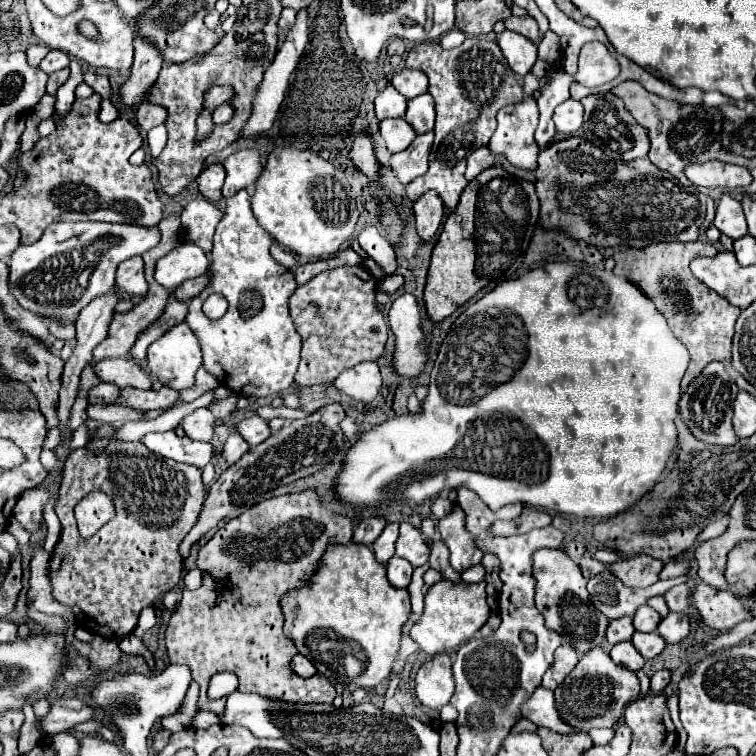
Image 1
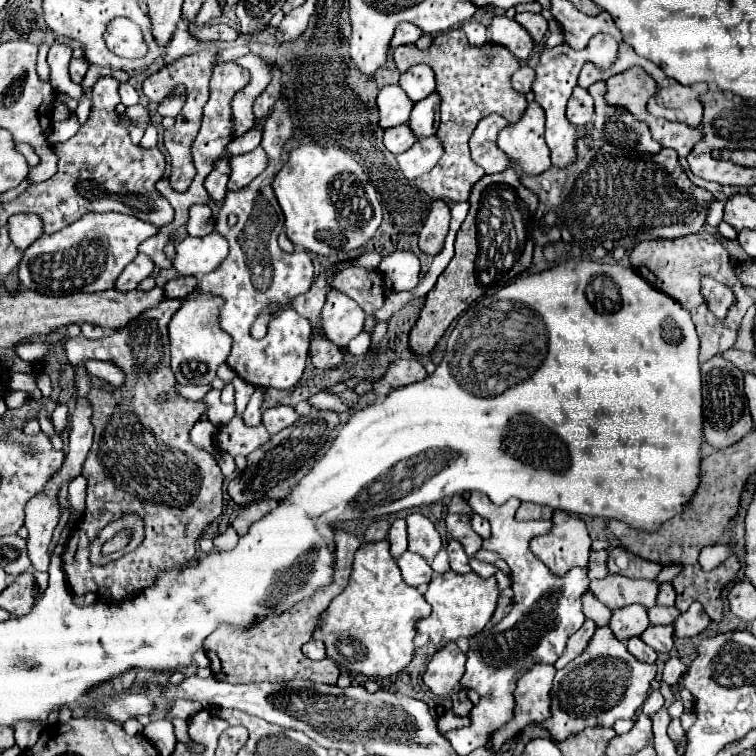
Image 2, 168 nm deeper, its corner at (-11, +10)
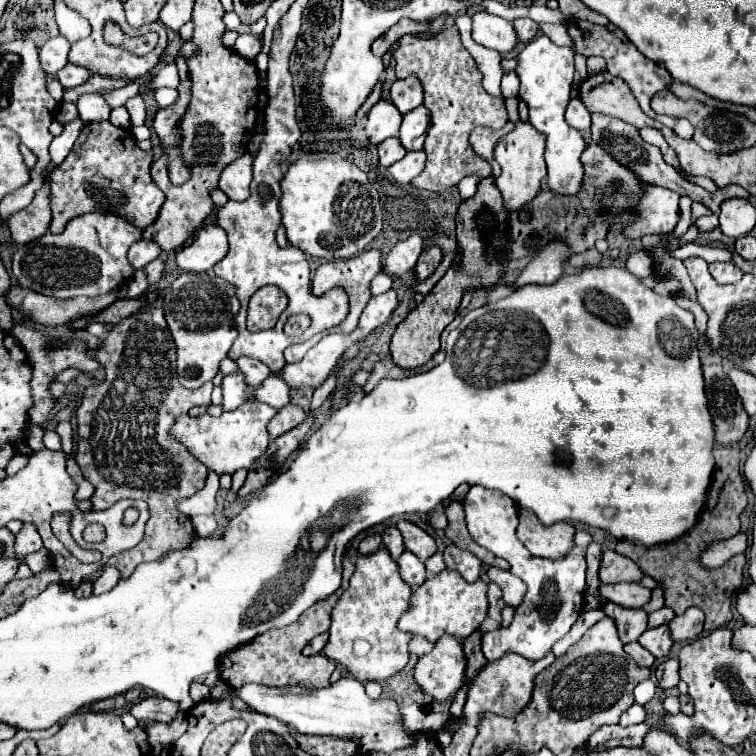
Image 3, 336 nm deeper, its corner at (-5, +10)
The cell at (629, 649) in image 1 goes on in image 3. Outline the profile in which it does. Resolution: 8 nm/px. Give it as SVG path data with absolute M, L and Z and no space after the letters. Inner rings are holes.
M637 641L635 643L627 643L625 645L625 653L629 653L633 657L633 661L637 665L641 665L641 667L653 667L653 663L655 663L655 657L647 649L643 649Z

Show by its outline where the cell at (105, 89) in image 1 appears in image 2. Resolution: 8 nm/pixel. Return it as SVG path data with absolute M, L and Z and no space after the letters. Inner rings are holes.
M121 83L119 85L119 95L121 95L121 103L123 105L135 105L135 103L139 103L139 93L133 89L133 85L129 85L129 83Z

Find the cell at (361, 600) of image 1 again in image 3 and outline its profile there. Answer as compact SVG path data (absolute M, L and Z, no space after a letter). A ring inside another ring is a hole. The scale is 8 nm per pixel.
M383 545L373 555L361 555L355 567L349 589L341 595L331 613L329 641L323 653L335 663L347 667L361 683L383 681L399 673L409 661L407 645L411 635L401 633L397 629L397 621L409 609L411 587L401 579L399 565L391 559Z

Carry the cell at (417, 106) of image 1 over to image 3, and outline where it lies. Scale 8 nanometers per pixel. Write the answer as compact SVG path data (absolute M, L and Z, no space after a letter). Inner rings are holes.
M421 105L403 117L401 135L399 135L401 145L407 151L421 151L423 141L427 137L427 127L429 127L429 111Z

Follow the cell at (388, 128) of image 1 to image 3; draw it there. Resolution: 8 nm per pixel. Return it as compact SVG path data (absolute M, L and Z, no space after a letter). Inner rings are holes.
M385 139L381 145L379 145L379 163L383 167L391 167L393 163L401 161L403 155L407 151L403 149L403 145L399 143L399 139Z

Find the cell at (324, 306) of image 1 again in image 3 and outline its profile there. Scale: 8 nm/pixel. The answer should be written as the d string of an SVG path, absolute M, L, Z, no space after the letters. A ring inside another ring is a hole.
M275 285L261 287L249 301L247 327L251 331L261 331L261 329L273 327L286 306L287 297L279 287L275 287Z

